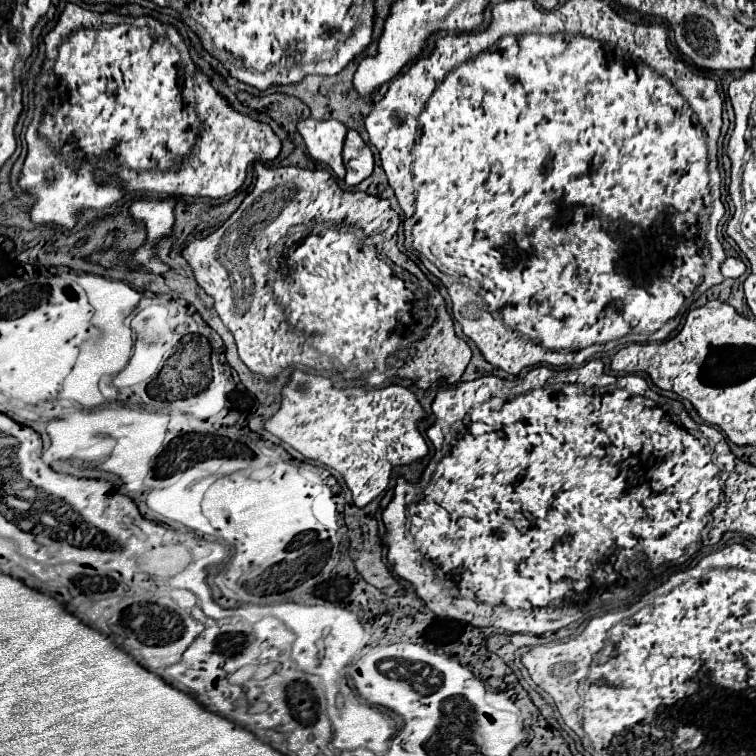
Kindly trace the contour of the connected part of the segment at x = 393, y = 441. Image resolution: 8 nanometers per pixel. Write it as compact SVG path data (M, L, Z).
M292 370L282 388L282 406L266 420L264 428L306 459L338 470L352 492L354 504L364 508L388 488L394 468L422 462L428 456L430 448L418 430L424 418L426 412L410 388L396 384L371 389L362 384L336 388L330 378Z

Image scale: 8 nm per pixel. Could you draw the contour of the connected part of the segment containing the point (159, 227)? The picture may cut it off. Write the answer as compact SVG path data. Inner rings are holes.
M140 200L130 206L130 216L136 222L144 222L146 238L172 238L174 234L174 208L176 200Z

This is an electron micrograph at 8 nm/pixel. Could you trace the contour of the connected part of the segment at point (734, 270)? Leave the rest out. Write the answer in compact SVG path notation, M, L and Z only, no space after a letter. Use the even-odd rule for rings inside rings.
M728 258L724 264L722 264L722 274L726 278L738 278L746 272L746 266L740 258Z

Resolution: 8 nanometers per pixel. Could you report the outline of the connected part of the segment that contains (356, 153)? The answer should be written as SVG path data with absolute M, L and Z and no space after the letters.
M350 130L344 142L344 164L346 164L346 178L348 186L356 186L366 180L374 170L374 154L370 146L362 140L356 130Z

